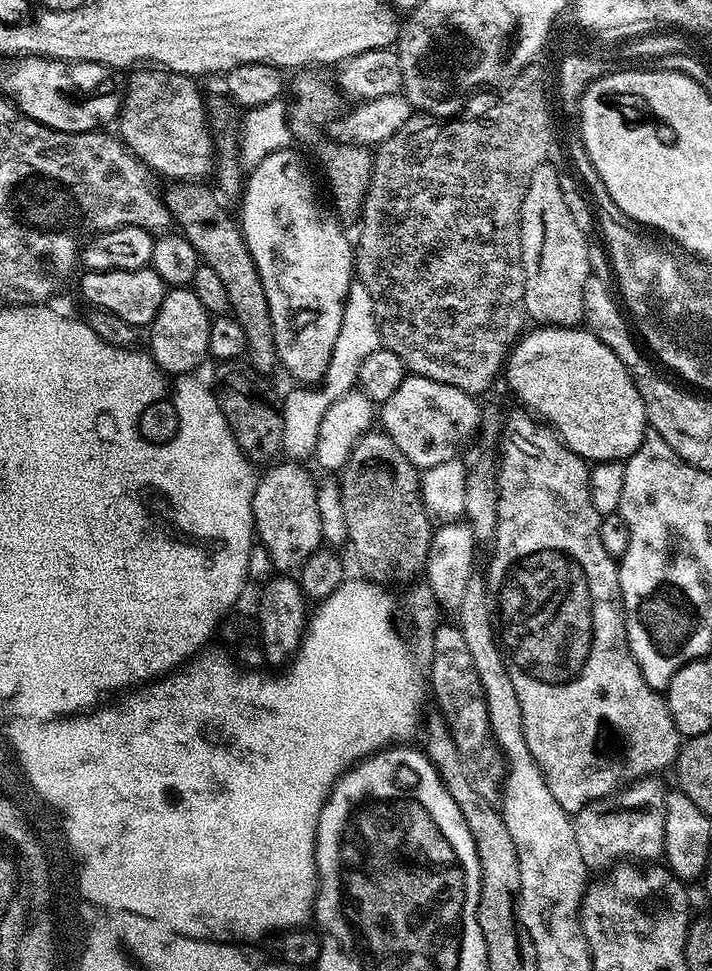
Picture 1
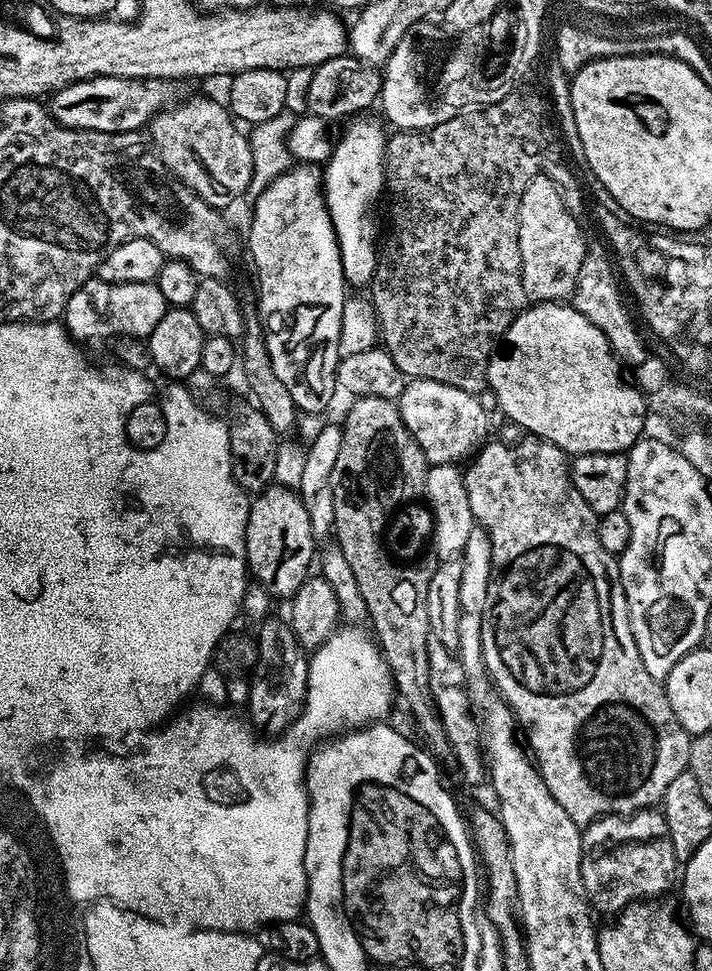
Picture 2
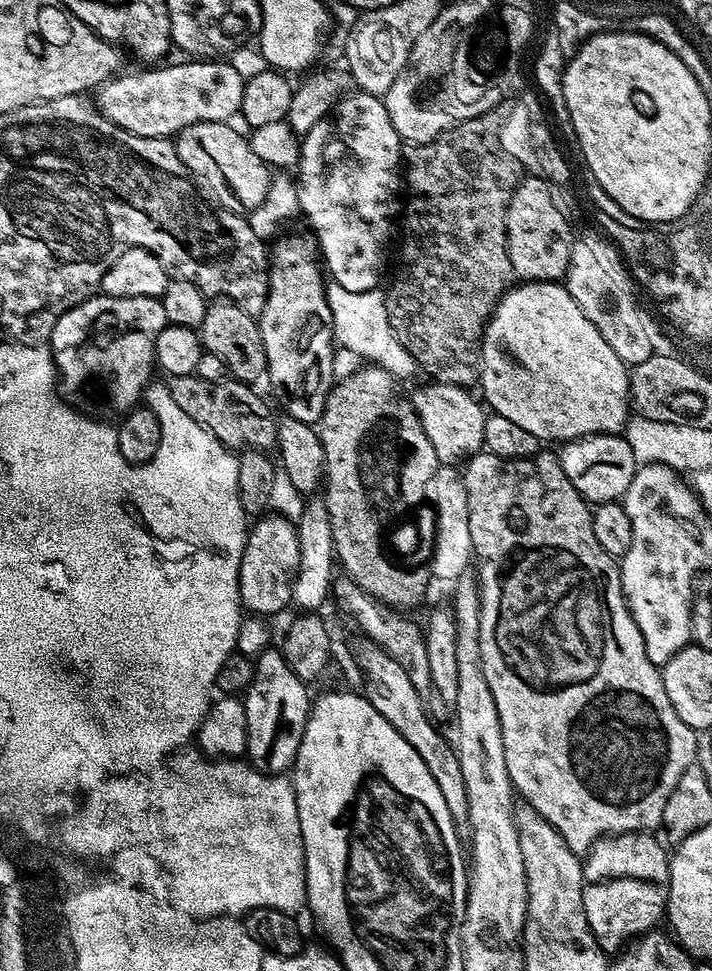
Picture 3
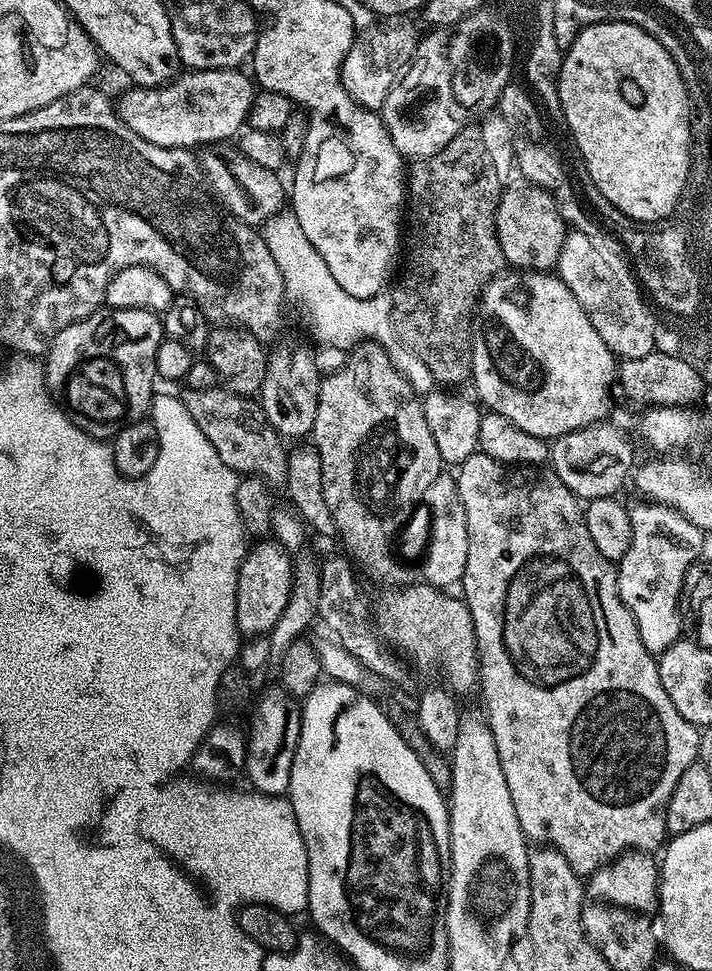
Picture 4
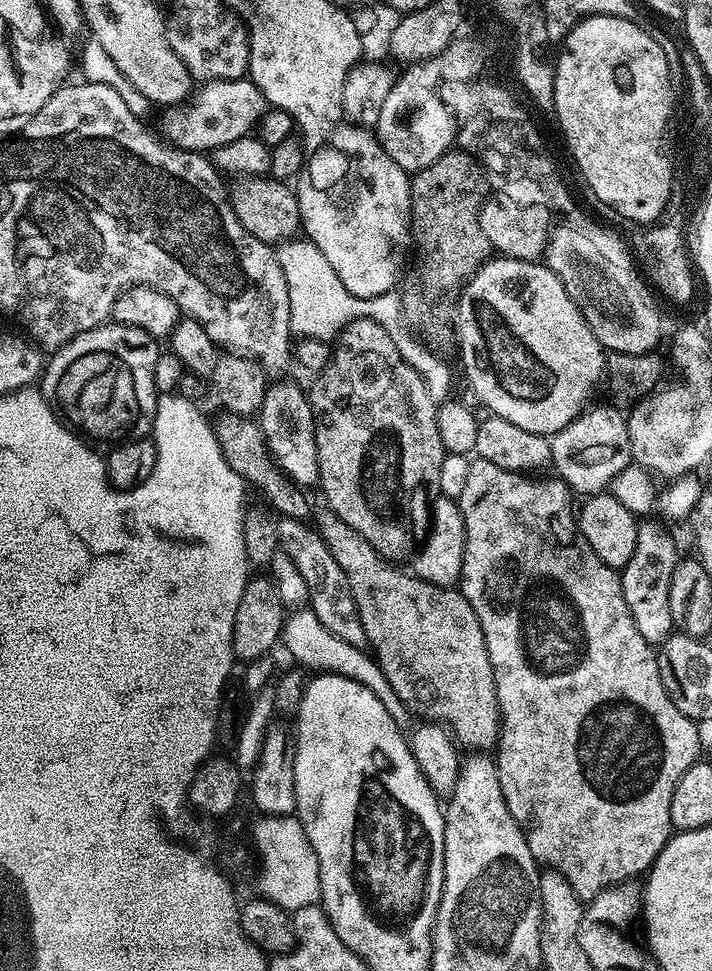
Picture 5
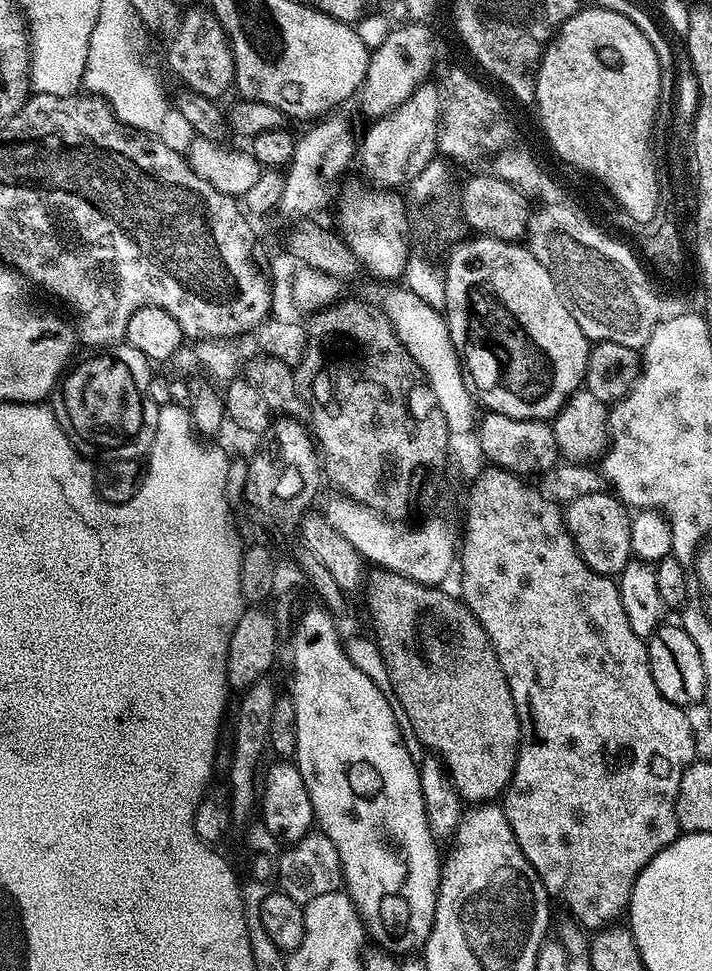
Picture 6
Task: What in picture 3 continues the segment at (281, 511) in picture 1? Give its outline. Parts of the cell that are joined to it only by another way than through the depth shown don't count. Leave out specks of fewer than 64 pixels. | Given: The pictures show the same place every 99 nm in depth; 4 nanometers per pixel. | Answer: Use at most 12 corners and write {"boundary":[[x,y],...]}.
{"boundary":[[259,517],[240,567],[240,603],[265,618],[293,603],[297,525]]}

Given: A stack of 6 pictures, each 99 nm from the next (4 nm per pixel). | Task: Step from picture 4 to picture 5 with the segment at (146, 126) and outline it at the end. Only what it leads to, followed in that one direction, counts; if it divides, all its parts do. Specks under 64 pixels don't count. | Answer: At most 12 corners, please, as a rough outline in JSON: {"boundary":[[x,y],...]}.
{"boundary":[[251,78],[207,81],[179,109],[175,143],[211,153],[269,107]]}

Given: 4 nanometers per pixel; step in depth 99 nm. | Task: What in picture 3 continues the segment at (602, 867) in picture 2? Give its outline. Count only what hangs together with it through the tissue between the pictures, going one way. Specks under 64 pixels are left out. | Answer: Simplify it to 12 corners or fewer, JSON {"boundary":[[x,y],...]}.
{"boundary":[[584,878],[584,917],[601,950],[619,953],[659,925],[662,878]]}

